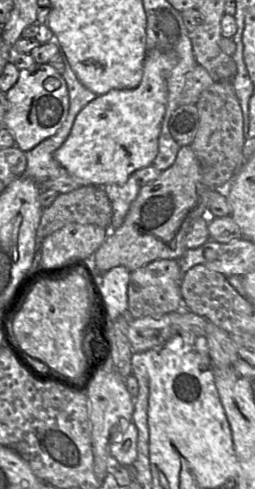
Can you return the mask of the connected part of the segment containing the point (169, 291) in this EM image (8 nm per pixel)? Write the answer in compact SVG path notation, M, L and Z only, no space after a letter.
M169 259L155 260L131 272L128 284L127 315L131 319L144 317L159 319L166 314L185 308L181 295L182 276L179 261Z

